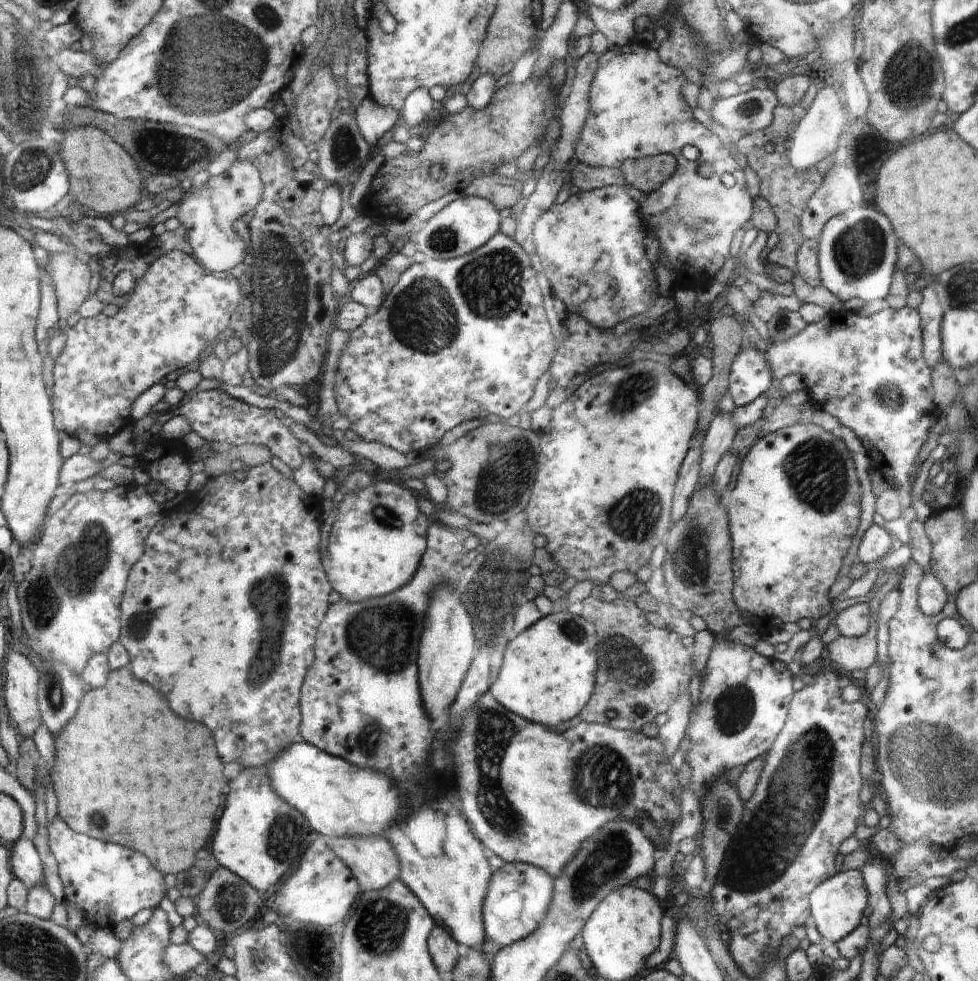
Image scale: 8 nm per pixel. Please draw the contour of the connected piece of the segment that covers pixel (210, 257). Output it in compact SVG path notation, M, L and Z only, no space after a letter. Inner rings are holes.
M237 160L235 164L226 167L226 169L229 172L225 175L212 176L204 188L194 188L191 196L186 198L178 209L178 219L189 230L189 239L195 248L194 255L212 272L230 272L232 268L236 268L238 264L244 262L246 244L236 234L234 224L236 224L236 220L242 214L250 213L250 210L254 210L257 207L256 204L259 204L263 198L263 179L256 166L248 161Z

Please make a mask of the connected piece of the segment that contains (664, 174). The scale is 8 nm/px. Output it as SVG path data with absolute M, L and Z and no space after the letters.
M670 154L654 156L654 158L640 158L640 160L628 160L624 162L624 176L628 176L628 182L644 192L654 192L658 186L668 180L676 170L676 160Z

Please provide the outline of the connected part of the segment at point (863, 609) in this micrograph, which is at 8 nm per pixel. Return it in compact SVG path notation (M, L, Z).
M866 600L842 610L835 616L838 632L845 637L866 636L871 628L870 615L871 608Z

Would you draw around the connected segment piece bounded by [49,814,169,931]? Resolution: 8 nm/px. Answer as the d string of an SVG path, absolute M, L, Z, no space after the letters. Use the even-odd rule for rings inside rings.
M60 814L49 830L50 848L59 864L67 900L80 906L85 921L97 930L116 930L120 922L132 920L144 908L158 908L168 896L166 874L160 872L144 852L77 833Z

